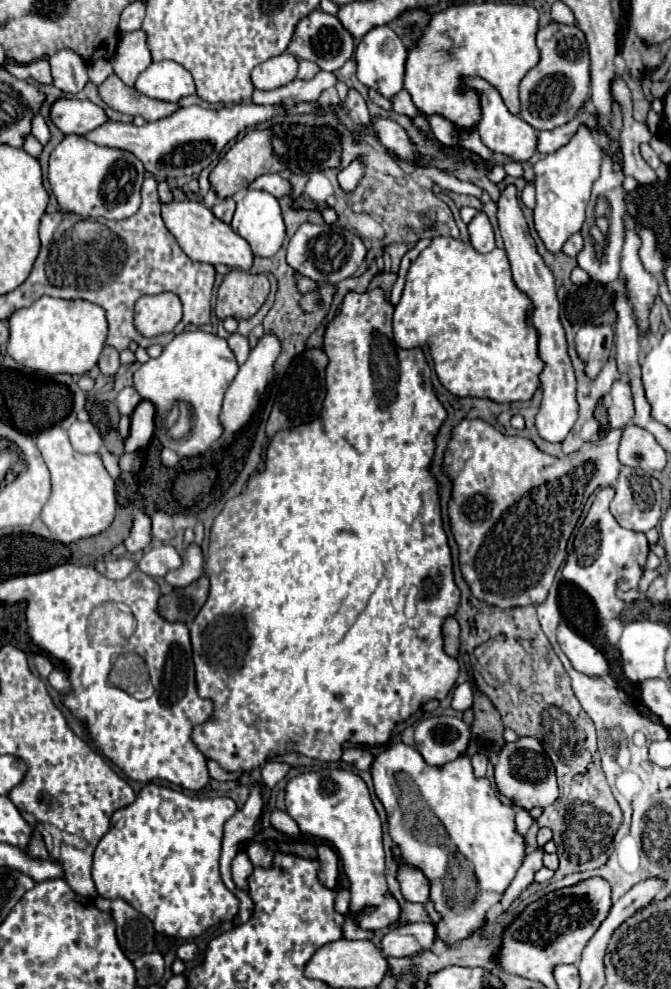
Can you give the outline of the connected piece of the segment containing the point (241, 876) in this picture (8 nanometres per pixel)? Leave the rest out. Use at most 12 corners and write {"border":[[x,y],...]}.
{"border":[[246,853],[232,861],[232,877],[240,891],[248,889],[254,865]]}

